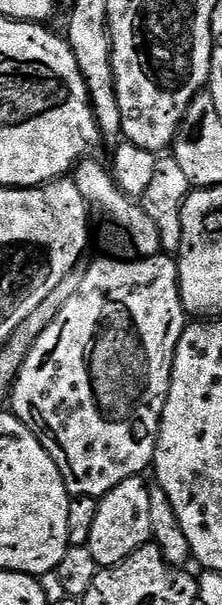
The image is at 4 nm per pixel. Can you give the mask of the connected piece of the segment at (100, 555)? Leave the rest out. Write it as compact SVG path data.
M143 478L122 481L110 493L98 502L98 517L94 517L94 529L90 529L90 537L86 546L94 553L94 561L100 567L113 567L122 562L130 553L144 547L152 539L150 525L150 493L149 484Z

